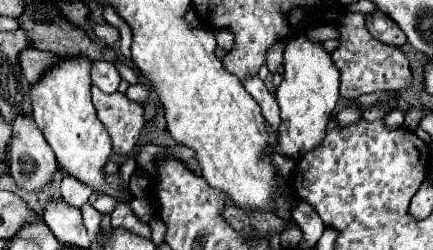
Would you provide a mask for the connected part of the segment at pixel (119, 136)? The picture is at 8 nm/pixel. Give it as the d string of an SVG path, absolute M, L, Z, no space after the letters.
M92 86L92 102L98 112L98 120L112 136L114 154L128 156L134 152L144 126L144 108L126 98L126 94L104 94L96 86Z

